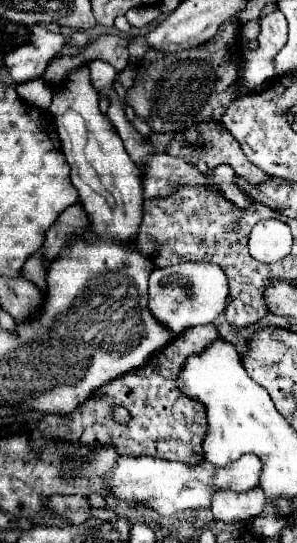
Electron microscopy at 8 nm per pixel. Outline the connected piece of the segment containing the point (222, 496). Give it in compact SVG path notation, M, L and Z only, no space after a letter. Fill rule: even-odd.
M259 486L243 494L223 490L215 494L211 510L213 510L215 520L233 524L233 522L243 522L243 520L251 520L259 516L263 510L263 502L265 502L265 496Z

